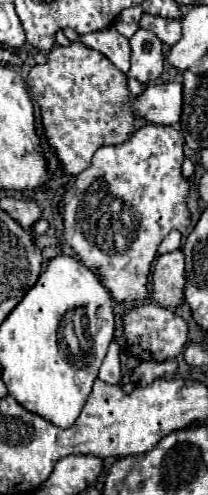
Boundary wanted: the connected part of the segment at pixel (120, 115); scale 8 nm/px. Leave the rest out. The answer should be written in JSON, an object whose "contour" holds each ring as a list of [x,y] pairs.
{"contour":[[[73,43],[71,47],[55,45],[49,53],[49,59],[45,65],[35,65],[29,71],[29,89],[31,97],[41,107],[41,121],[45,129],[45,137],[57,155],[61,169],[65,175],[75,177],[81,171],[85,171],[93,159],[93,153],[103,145],[121,145],[131,139],[135,133],[135,111],[131,103],[131,93],[127,87],[127,77],[113,67],[113,63],[103,57],[95,49],[87,49],[81,43]]]}

